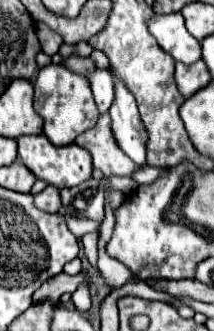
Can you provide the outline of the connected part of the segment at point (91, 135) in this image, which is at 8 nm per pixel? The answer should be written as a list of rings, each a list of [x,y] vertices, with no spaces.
[[[100,118],[92,130],[76,138],[76,144],[84,146],[92,154],[94,168],[98,168],[104,176],[132,176],[142,168],[118,146],[110,128],[110,118]]]

